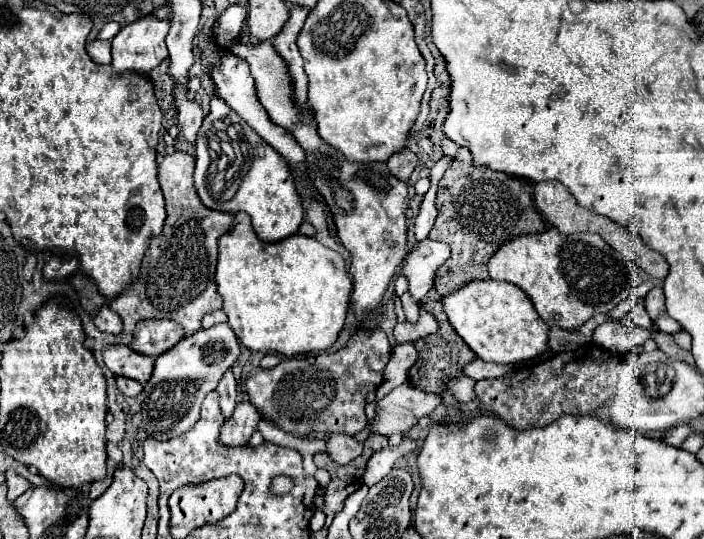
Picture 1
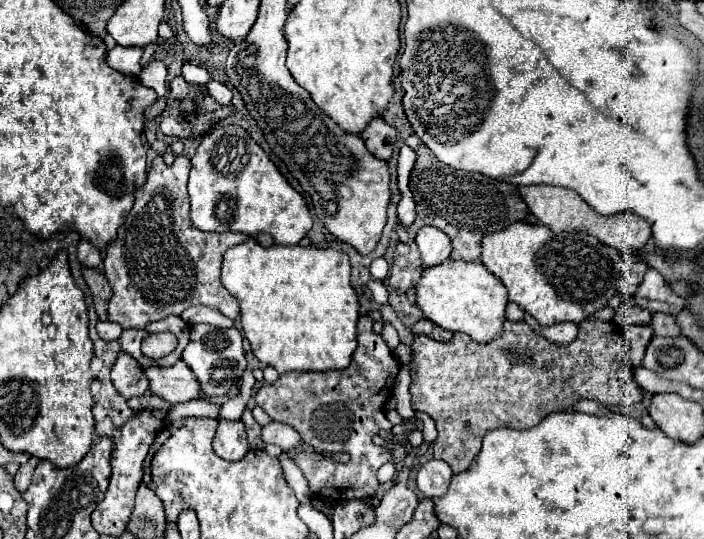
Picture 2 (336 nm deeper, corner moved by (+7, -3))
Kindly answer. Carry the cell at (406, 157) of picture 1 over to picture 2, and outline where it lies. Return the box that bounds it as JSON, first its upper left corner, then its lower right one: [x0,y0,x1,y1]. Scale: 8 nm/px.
[362,118,396,160]

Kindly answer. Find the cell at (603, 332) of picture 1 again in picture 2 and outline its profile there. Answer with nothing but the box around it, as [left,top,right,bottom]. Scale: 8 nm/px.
[622,324,654,368]

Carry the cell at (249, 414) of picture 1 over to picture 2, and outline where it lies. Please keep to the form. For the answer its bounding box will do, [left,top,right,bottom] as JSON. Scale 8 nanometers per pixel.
[214,420,250,462]

